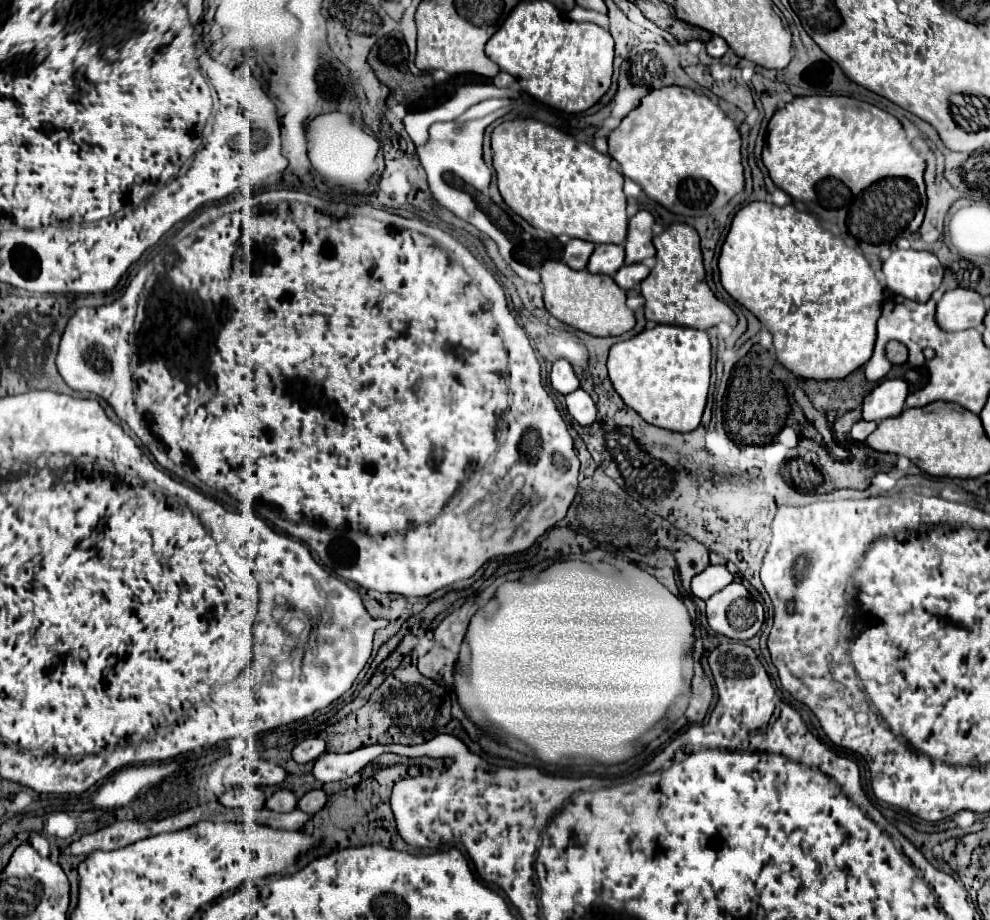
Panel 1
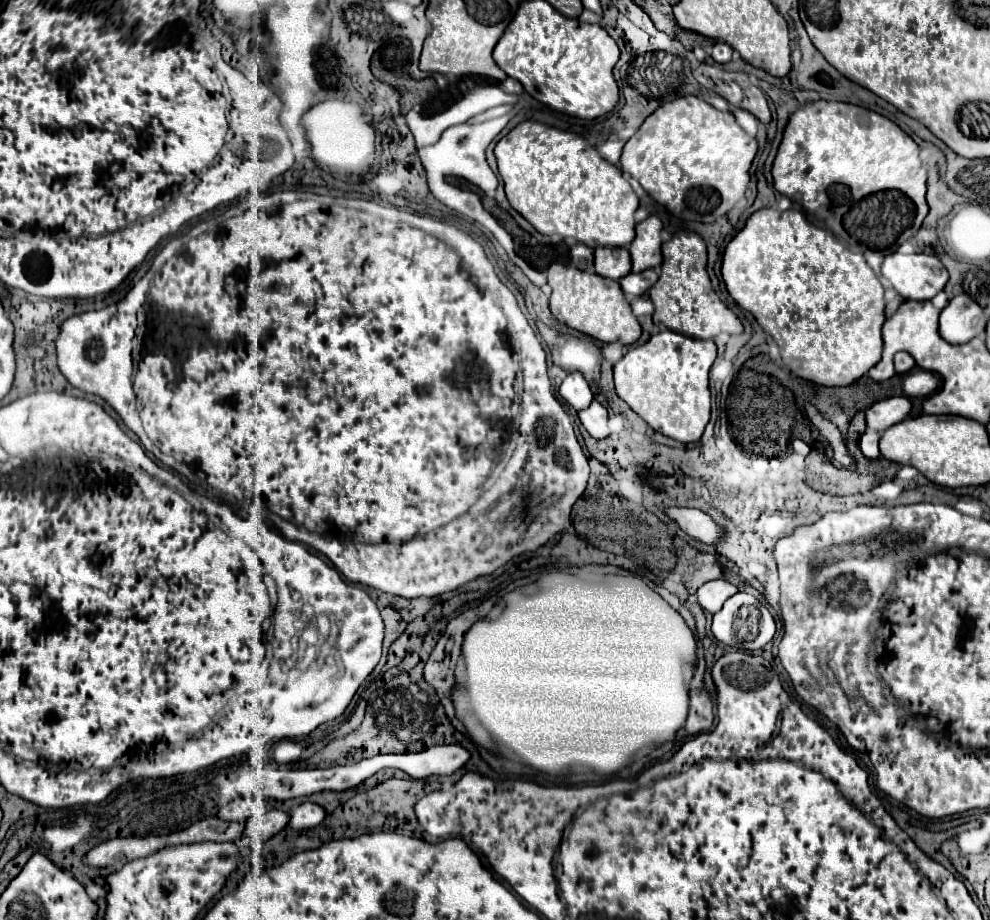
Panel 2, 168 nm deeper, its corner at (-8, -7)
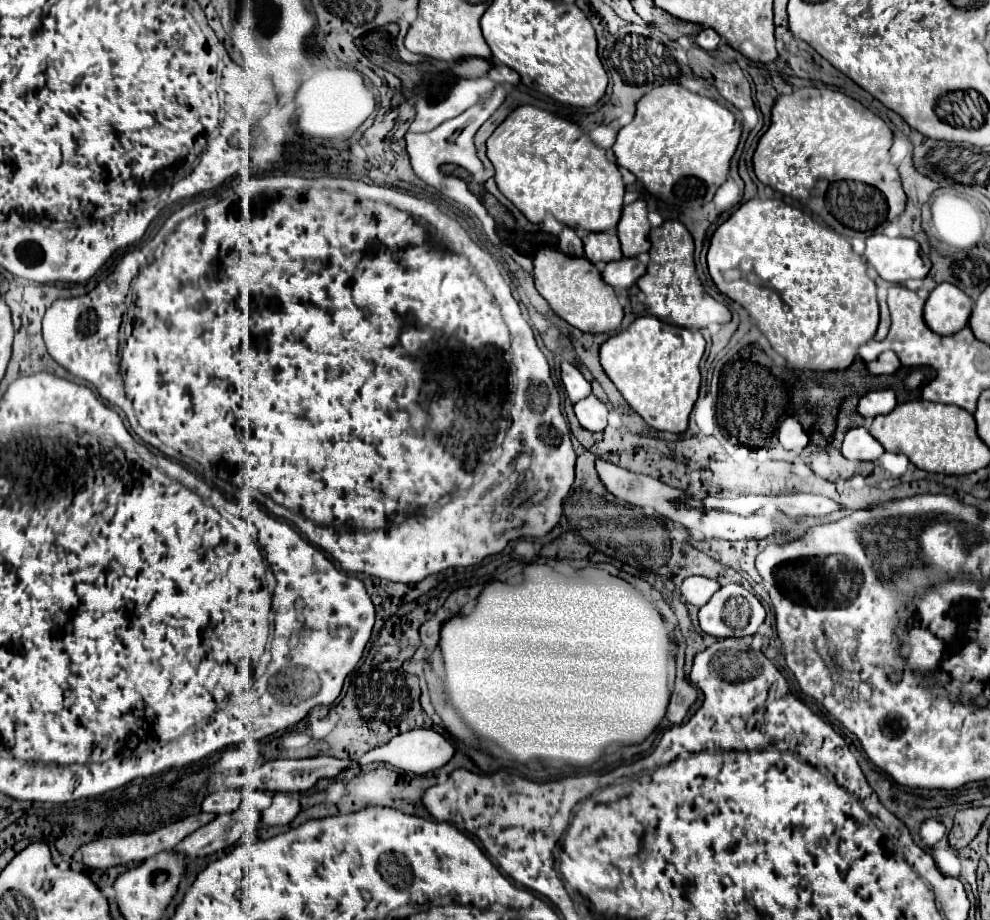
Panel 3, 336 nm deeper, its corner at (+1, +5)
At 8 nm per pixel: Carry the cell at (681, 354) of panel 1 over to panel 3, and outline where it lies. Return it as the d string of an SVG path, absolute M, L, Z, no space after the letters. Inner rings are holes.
M652 315L632 321L632 325L612 337L600 347L600 363L628 401L628 405L654 429L684 433L688 415L698 399L700 387L700 359L706 341L700 331L690 331L662 323Z

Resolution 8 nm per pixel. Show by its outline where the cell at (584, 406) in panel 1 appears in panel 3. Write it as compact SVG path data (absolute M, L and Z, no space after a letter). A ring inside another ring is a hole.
M590 395L588 399L582 399L580 403L576 403L574 413L576 413L580 425L588 431L602 431L606 427L608 407L594 395Z

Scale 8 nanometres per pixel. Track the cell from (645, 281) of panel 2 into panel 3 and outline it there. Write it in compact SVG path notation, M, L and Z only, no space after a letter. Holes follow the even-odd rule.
M622 257L618 261L610 261L602 269L602 279L614 289L630 289L642 275L646 273L646 265L638 257Z

